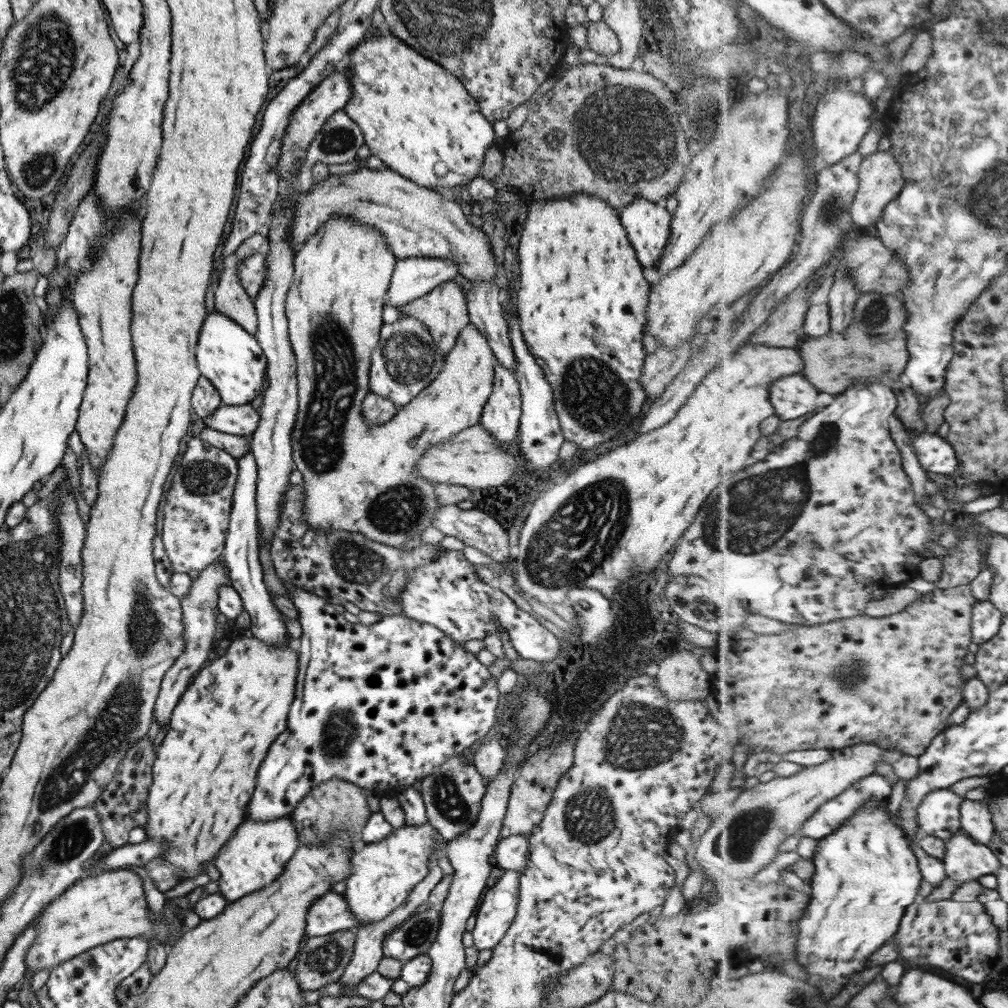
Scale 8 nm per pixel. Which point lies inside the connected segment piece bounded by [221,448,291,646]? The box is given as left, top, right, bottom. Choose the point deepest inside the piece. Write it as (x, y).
(240, 551)

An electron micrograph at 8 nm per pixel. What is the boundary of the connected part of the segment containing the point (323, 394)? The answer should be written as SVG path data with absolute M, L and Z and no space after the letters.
M331 215L322 227L319 227L294 253L292 260L294 271L291 284L289 285L285 300L284 314L288 324L288 337L291 350L296 360L296 387L298 409L295 415L295 422L291 429L290 445L293 469L301 473L303 479L304 501L302 504L302 514L305 524L311 530L317 530L320 535L330 530L345 530L351 534L361 534L373 542L379 542L385 546L401 549L403 544L409 539L416 539L416 544L421 544L420 536L425 528L431 526L431 518L435 509L441 504L435 500L433 492L433 482L423 480L414 475L414 466L421 453L431 445L442 443L451 438L457 432L469 428L479 422L483 405L486 403L492 389L492 379L494 374L494 354L489 348L483 333L475 328L475 325L469 323L465 325L456 336L455 344L444 358L444 364L441 370L435 375L435 378L420 390L395 416L391 417L383 424L367 424L361 416L361 401L368 392L368 368L370 365L371 351L377 346L379 331L382 325L381 308L385 301L386 290L389 288L390 278L393 267L396 263L396 257L390 251L383 235L380 235L376 228L367 223L360 223L351 217L342 217Z

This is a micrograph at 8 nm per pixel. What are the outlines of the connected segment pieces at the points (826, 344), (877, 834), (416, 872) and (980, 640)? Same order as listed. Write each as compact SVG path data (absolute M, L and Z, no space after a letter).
M880 292L863 293L857 301L854 317L850 328L845 333L833 331L820 337L812 337L799 345L803 360L806 362L804 371L807 380L811 380L821 392L827 392L833 396L843 394L849 386L854 386L864 378L876 378L883 383L891 383L904 379L904 371L910 362L910 350L908 348L908 333L905 332L907 325L908 310L903 298L885 295Z
M867 800L843 826L818 840L813 858L816 874L811 878L809 886L812 899L800 921L797 962L805 966L811 974L821 976L819 988L831 986L837 992L843 990L843 986L849 984L851 974L865 970L867 958L894 938L906 915L907 907L919 900L918 894L924 881L921 868L911 849L910 838L900 825L899 814L889 814L887 801Z
M428 823L401 825L377 842L364 843L350 855L351 874L343 880L345 892L341 895L348 909L356 916L357 928L384 919L394 911L409 894L409 891L428 875L428 860L434 854L438 832Z
M977 601L973 608L970 632L972 643L983 644L998 635L1003 614L990 601Z

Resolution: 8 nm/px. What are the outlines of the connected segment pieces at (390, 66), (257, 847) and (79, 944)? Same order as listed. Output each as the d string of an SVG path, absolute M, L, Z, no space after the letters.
M384 26L379 31L370 29L369 33L361 41L357 42L357 45L351 48L351 51L347 55L349 64L345 68L345 74L347 74L347 82L349 82L351 87L351 96L349 96L349 101L347 101L347 105L343 107L342 111L359 127L364 138L364 144L370 150L371 155L380 158L388 170L399 174L399 176L403 176L403 178L411 182L415 182L419 187L428 189L439 186L441 188L448 188L449 190L451 188L459 188L461 190L465 188L465 185L471 179L478 176L479 168L482 168L484 154L490 154L493 148L495 137L493 135L492 123L481 116L475 100L471 98L471 95L459 83L459 80L455 79L455 76L452 76L431 60L423 58L422 55L413 51L411 47L407 47L405 42L395 39Z
M290 817L266 821L245 819L227 841L227 850L218 852L211 862L220 873L217 880L218 893L230 903L266 887L279 876L280 872L283 872L285 861L291 858L298 843L297 833Z
M115 869L78 879L59 896L47 903L38 918L35 938L24 956L24 967L32 972L55 968L62 962L94 946L113 939L143 935L150 940L147 952L147 971L155 976L164 965L167 949L156 940L156 930L148 917L149 909L141 889L141 879L133 871Z

